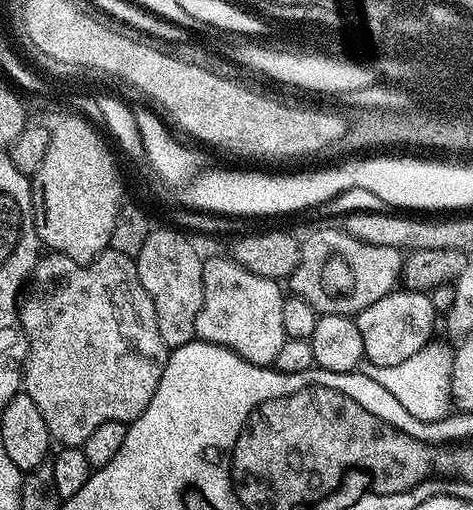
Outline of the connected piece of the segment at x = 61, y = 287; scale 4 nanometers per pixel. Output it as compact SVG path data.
M104 251L98 254L98 256L89 264L81 264L77 261L72 261L67 257L67 255L55 252L50 252L47 256L49 257L42 256L40 260L38 260L37 266L33 269L31 274L31 286L33 285L33 290L30 291L29 298L27 298L27 293L27 296L20 302L19 305L21 327L25 330L25 335L29 339L29 352L25 354L23 362L23 392L25 392L25 394L27 394L31 399L35 399L35 407L39 407L39 415L43 415L43 423L47 423L49 436L58 446L81 447L84 446L87 435L91 435L91 431L95 431L95 427L99 427L99 423L111 423L112 421L124 421L128 423L130 421L134 421L136 417L141 417L143 415L143 411L147 407L147 403L151 403L151 395L155 395L155 387L159 387L159 379L163 379L163 367L169 361L170 350L166 349L163 339L159 335L159 323L155 319L155 303L151 303L151 295L147 295L147 291L143 291L143 283L139 283L139 271L137 270L137 262L134 258L114 251Z

